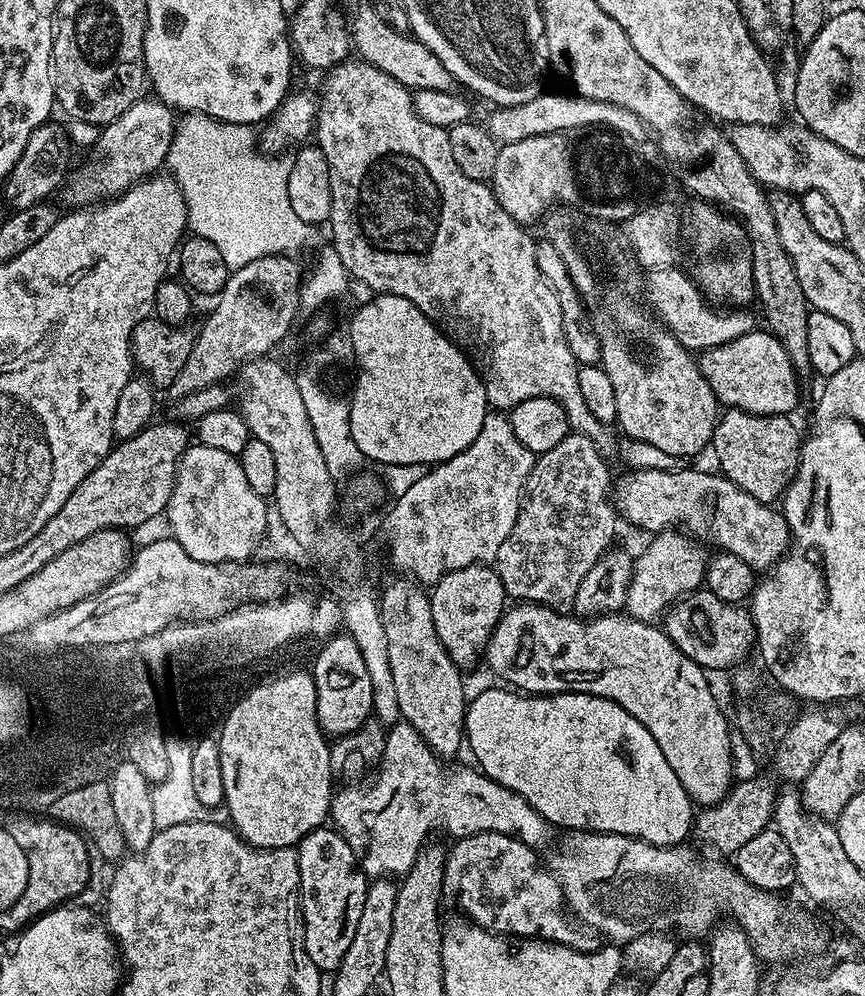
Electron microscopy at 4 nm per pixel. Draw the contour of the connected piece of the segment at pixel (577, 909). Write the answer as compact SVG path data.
M572 832L565 836L568 837L552 856L551 871L560 882L564 902L571 915L581 925L584 923L597 928L608 939L605 941L623 946L647 932L667 933L672 930L668 928L677 928L684 938L704 938L717 927L723 912L732 912L731 919L739 924L755 949L757 960L765 965L796 960L807 952L818 951L824 944L814 917L804 912L796 916L795 910L783 900L783 895L763 892L758 886L746 882L746 878L742 878L731 863L723 864L723 859L703 860L689 846L659 848L645 840L619 836L613 832Z

